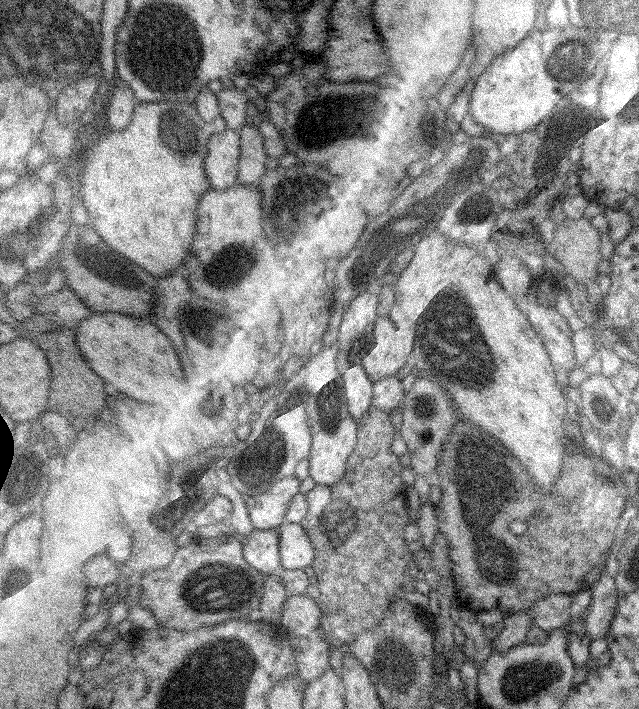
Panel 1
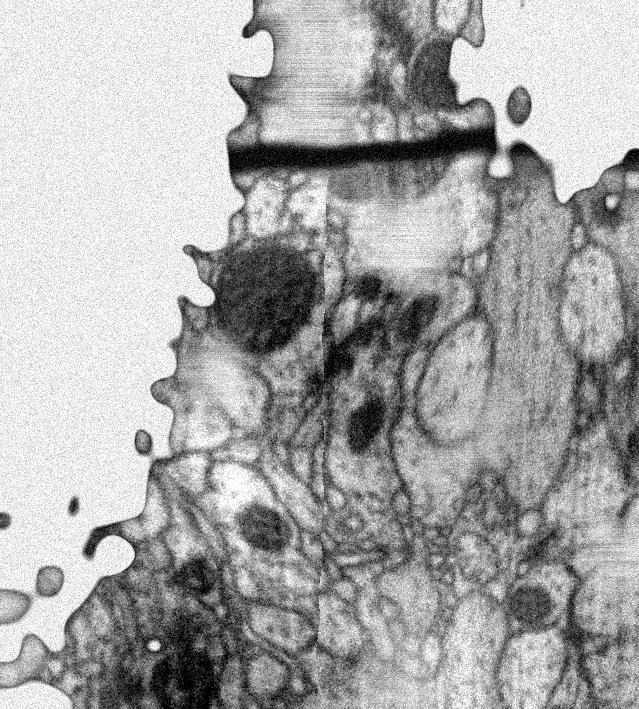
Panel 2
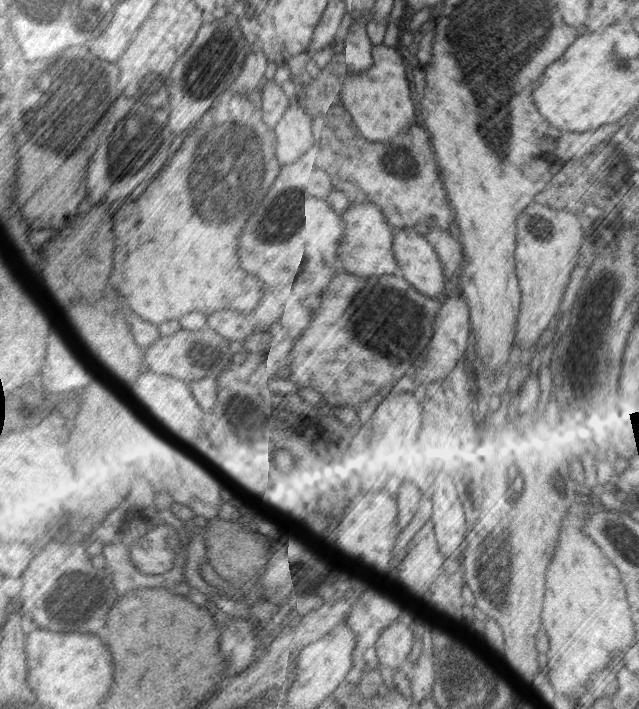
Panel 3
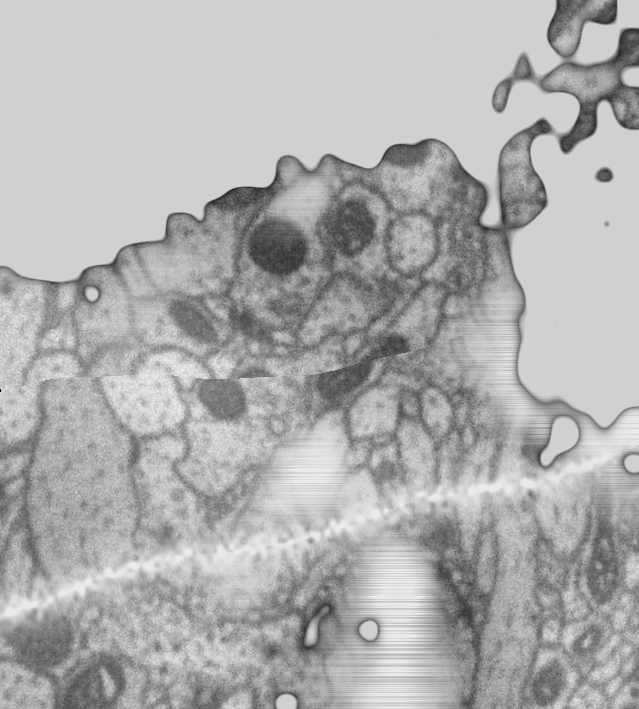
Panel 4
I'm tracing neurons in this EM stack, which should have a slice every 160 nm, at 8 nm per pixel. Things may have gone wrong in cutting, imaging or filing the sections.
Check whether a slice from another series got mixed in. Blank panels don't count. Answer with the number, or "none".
none

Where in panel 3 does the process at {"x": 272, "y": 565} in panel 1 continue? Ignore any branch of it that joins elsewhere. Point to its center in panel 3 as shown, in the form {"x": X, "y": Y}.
{"x": 397, "y": 422}

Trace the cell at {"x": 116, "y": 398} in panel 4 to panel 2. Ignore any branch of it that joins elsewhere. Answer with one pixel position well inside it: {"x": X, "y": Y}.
{"x": 454, "y": 387}

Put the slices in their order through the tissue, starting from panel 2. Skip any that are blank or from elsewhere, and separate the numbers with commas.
2, 3, 4, 1

